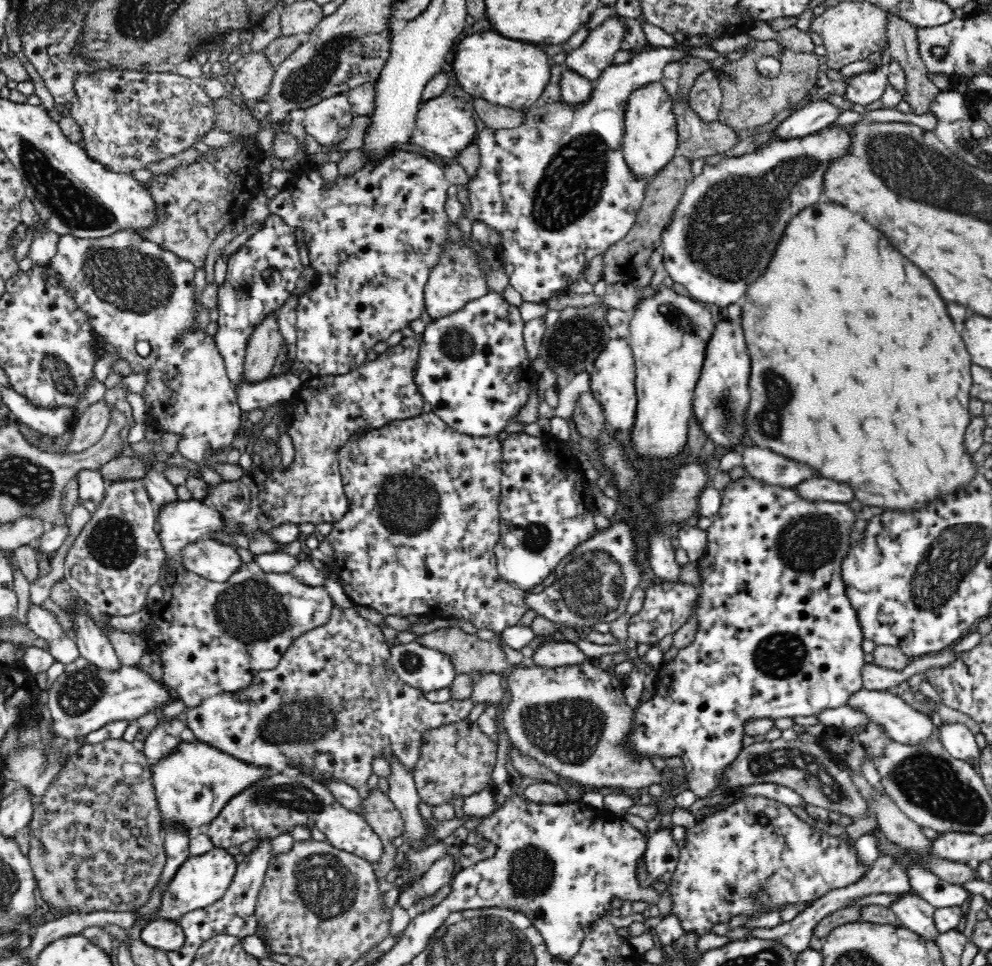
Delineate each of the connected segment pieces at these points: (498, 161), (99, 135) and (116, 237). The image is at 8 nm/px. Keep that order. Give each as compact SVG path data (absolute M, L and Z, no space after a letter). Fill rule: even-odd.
M694 33L684 35L684 40L678 42L678 46L646 46L640 53L635 53L631 60L623 64L612 64L599 74L599 78L595 84L594 92L592 92L589 101L578 106L571 106L565 102L558 104L546 104L542 106L532 106L526 112L526 120L522 126L512 129L496 129L486 126L477 134L475 145L479 149L480 165L476 170L476 174L468 182L468 198L470 200L473 219L487 224L494 232L500 234L499 251L495 250L494 255L498 255L501 268L508 276L510 286L520 292L523 300L526 302L536 302L538 304L547 304L554 296L560 296L567 292L572 286L582 279L585 267L590 263L594 256L602 254L610 246L618 243L622 238L625 238L634 226L636 220L636 212L640 209L640 205L644 200L644 193L648 180L638 180L632 176L627 162L623 157L622 141L625 132L625 112L628 106L629 98L636 91L641 91L648 84L654 84L662 80L664 74L664 66L668 66L670 62L680 62L685 60L686 56L692 54L692 50L704 48L710 50L714 48L712 42L716 42L718 36L710 35L710 33Z
M110 66L82 71L74 77L76 98L71 114L82 128L86 152L94 160L108 165L114 172L130 173L144 169L165 156L176 154L204 140L214 128L211 98L200 80L192 80L175 72L141 72Z
M130 229L95 240L62 236L57 254L49 260L49 265L59 273L63 285L72 289L74 299L82 309L90 313L94 332L104 341L103 348L114 351L118 358L131 363L135 374L147 372L143 395L149 408L149 422L164 432L180 436L177 451L201 466L208 457L207 452L230 446L242 430L242 410L214 338L194 327L197 316L194 295L196 268L188 260L140 239ZM140 341L150 345L150 355L142 357L136 352L135 347Z

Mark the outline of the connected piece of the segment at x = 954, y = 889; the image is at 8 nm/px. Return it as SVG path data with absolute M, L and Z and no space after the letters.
M911 867L910 886L918 889L918 894L936 908L961 905L972 896L961 884L954 884L940 878L936 873Z

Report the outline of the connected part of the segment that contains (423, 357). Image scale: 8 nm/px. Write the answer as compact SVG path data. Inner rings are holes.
M496 291L469 302L453 315L427 319L414 381L432 406L432 412L454 430L470 436L497 436L512 423L509 420L524 404L538 377L524 349L524 325L519 307L508 303L503 294Z

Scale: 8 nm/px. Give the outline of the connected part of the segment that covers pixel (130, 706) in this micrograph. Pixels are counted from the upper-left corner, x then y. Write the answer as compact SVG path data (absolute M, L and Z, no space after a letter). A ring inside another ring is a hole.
M82 655L65 665L65 671L47 692L53 730L68 740L83 737L117 721L136 722L138 718L152 712L159 715L163 706L177 699L164 680L152 678L140 666L120 664L117 669L110 670L92 663Z

